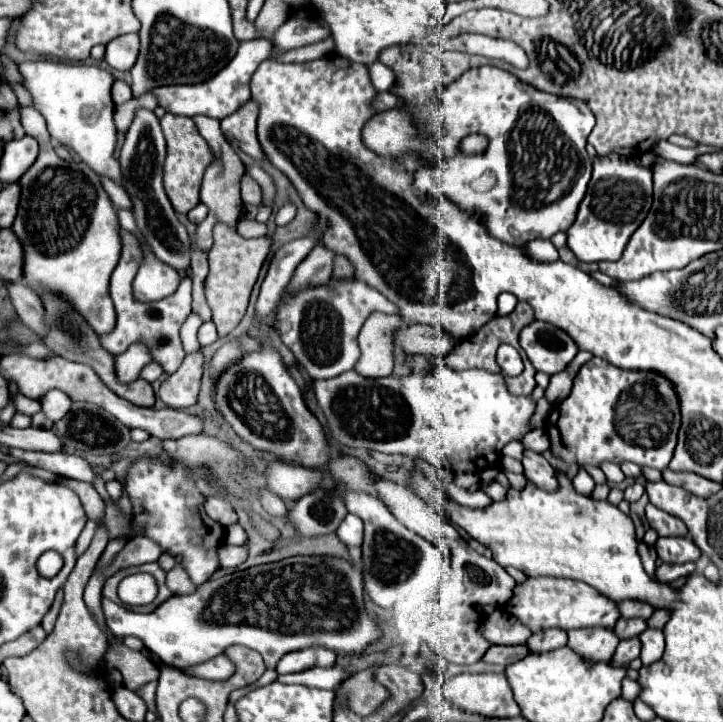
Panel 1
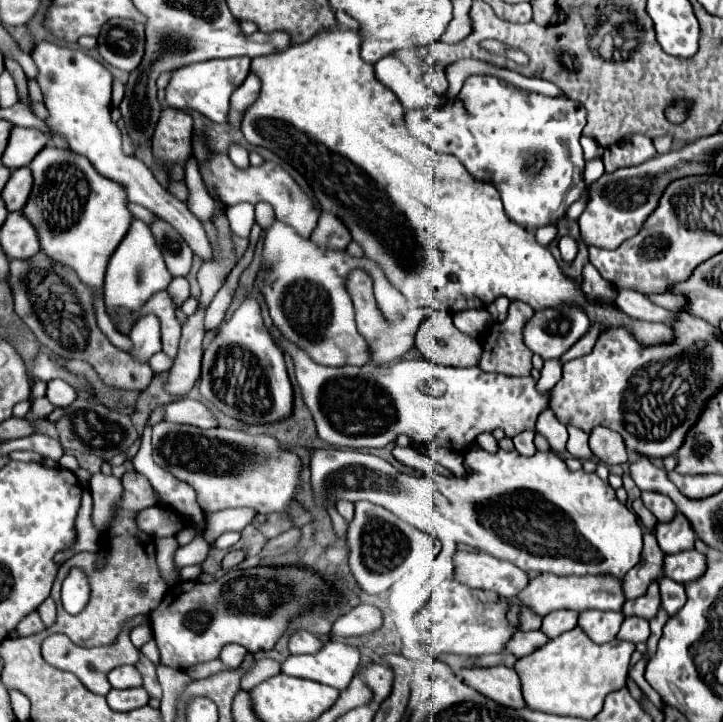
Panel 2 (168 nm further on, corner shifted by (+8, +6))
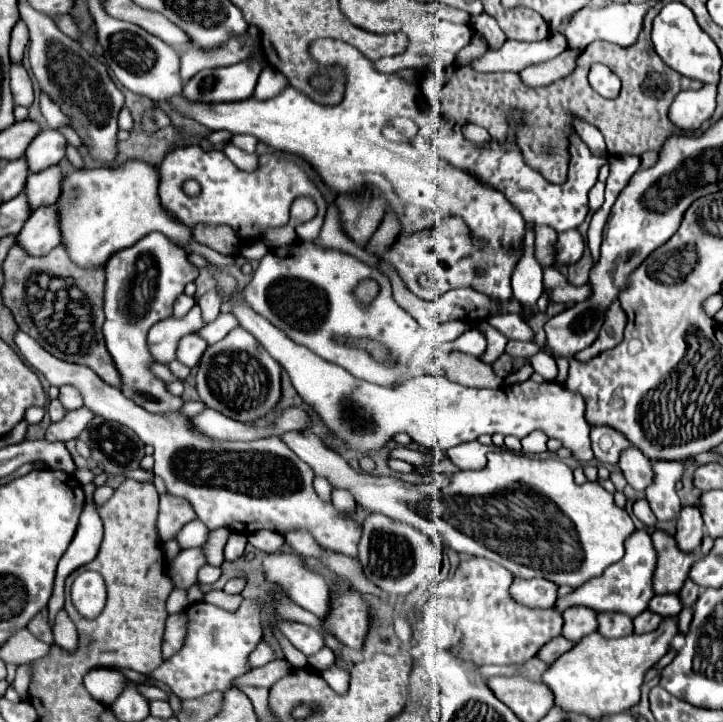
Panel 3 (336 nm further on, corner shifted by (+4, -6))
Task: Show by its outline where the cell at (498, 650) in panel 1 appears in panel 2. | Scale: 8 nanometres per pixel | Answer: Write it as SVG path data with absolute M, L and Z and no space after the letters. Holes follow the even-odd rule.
M536 630L536 632L516 632L514 638L508 642L508 652L522 658L522 656L528 656L530 652L534 652L536 648L540 648L542 644L546 644L550 638L542 632L542 630Z

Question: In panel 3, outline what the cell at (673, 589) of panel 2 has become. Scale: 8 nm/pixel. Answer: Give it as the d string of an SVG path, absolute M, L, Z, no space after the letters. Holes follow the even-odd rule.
M686 580L686 584L684 584L682 590L678 592L678 598L680 598L682 606L684 606L684 608L692 608L692 604L694 604L696 598L698 598L698 592L700 592L700 588L694 586L694 582Z

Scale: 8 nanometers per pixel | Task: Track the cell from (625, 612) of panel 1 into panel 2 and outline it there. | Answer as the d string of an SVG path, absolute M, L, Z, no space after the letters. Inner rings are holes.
M646 532L644 534L644 550L642 550L642 558L640 562L624 576L624 592L626 598L638 598L642 594L646 594L648 586L652 582L658 582L664 572L662 572L662 560L664 560L664 552L658 548L656 536L654 532Z

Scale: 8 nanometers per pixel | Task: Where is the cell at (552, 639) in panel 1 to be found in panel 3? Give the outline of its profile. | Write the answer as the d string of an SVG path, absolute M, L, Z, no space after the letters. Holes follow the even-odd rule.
M570 608L562 614L562 618L562 638L570 642L578 642L580 638L596 632L596 612L590 612L590 608Z

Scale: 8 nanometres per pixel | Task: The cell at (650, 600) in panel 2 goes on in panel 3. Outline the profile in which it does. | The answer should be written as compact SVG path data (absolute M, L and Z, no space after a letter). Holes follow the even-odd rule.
M664 594L664 596L652 596L652 600L648 602L648 608L654 614L660 614L662 618L670 618L670 616L678 616L682 610L682 604L678 604L678 596L676 594Z

